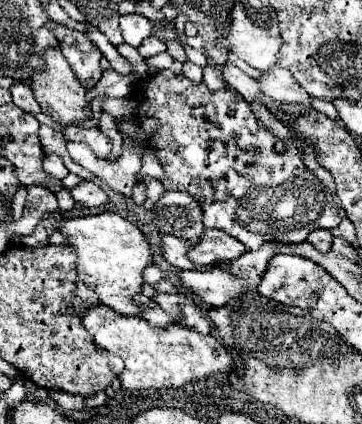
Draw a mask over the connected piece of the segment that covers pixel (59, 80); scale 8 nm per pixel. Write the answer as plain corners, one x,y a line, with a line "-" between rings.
47,48
43,52
43,60
45,60
45,68
41,72
31,74
29,84
31,90
41,106
41,110
45,114
49,114
53,120
57,120
61,126
67,126
75,120
85,120
85,106
87,106
87,98
85,98
85,88
79,86
79,82
75,82
75,74
71,74
71,68
67,66
67,60
63,58
61,50
57,48

